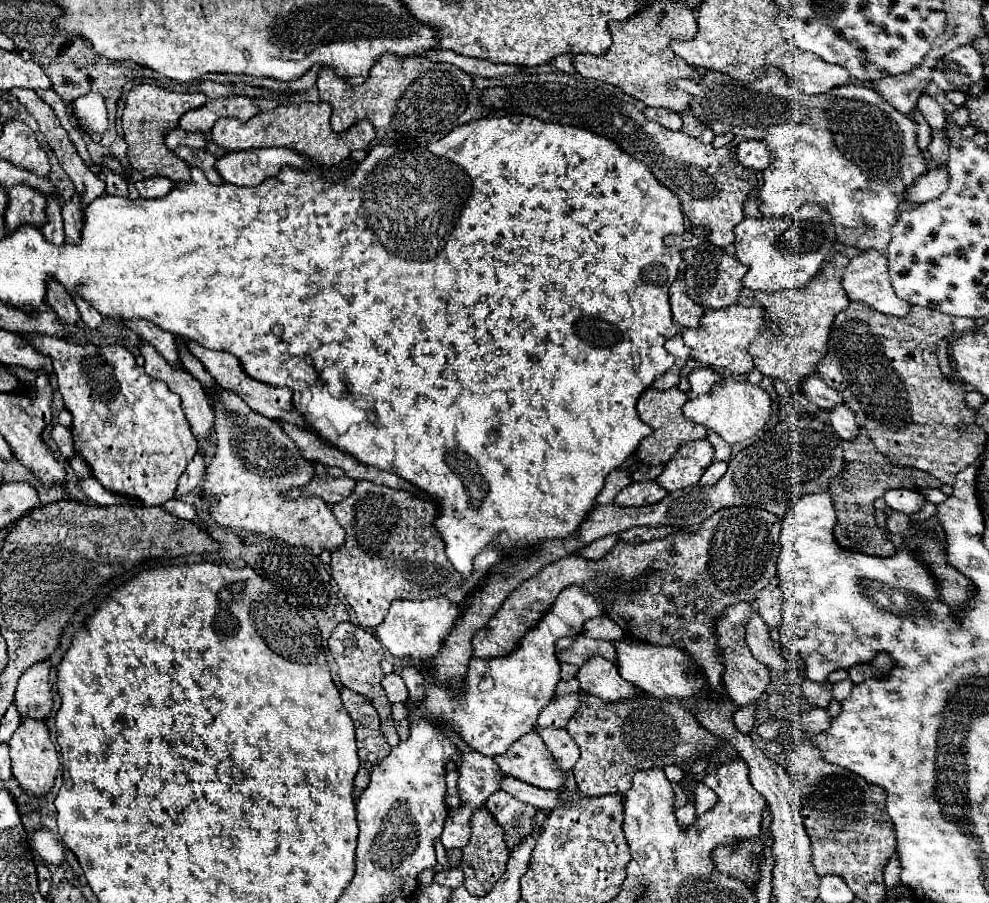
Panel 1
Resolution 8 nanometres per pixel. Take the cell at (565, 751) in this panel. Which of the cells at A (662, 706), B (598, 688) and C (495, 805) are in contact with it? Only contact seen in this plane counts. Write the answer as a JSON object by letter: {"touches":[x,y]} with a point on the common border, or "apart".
{"A":{"touches":[577,747]},"B":"apart","C":"apart"}

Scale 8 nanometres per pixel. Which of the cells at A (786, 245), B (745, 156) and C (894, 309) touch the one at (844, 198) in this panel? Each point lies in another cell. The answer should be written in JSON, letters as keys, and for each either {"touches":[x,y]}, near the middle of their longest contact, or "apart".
{"A":{"touches":[825,211]},"B":{"touches":[766,144]},"C":{"touches":[876,250]}}

